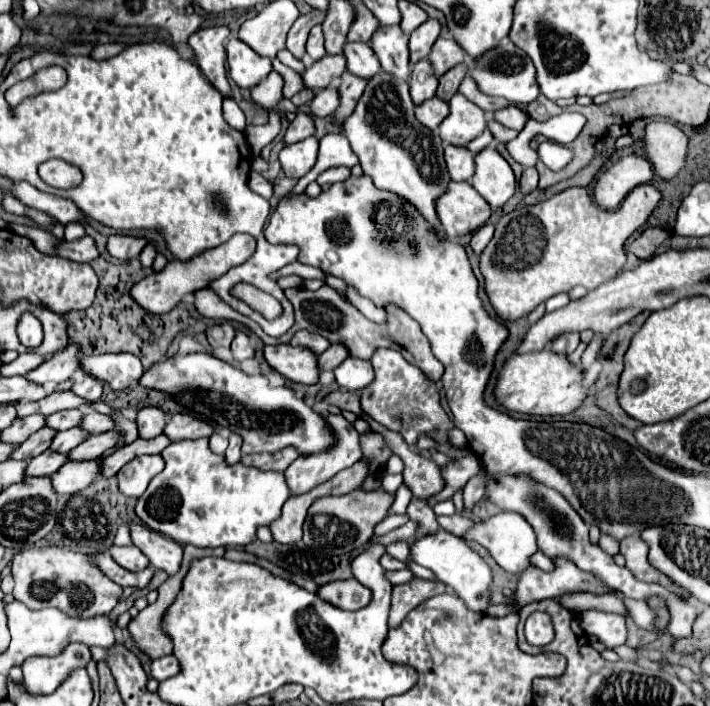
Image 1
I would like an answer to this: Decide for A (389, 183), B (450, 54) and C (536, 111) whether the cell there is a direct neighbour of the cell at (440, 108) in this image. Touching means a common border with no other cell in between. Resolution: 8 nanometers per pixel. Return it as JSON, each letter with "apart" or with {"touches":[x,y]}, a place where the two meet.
{"A":{"touches":[420,121]},"B":"apart","C":"apart"}

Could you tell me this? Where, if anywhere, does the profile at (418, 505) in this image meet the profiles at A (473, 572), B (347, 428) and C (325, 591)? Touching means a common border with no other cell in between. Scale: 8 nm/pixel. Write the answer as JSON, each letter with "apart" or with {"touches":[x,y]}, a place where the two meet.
{"A":{"touches":[428,533]},"B":"apart","C":"apart"}

